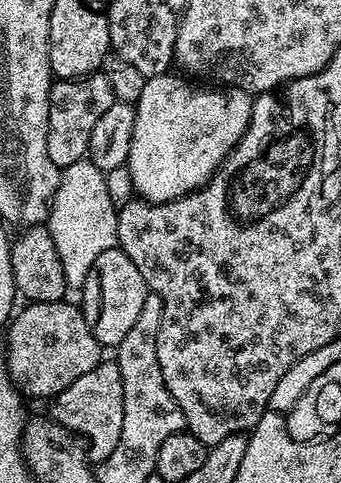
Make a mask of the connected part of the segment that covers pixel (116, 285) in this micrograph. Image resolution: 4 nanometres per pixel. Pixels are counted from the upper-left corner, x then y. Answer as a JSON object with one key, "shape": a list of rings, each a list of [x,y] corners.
{"shape":[[[113,248],[102,252],[102,256],[94,260],[82,293],[84,295],[78,298],[78,302],[84,311],[86,324],[90,324],[90,332],[94,332],[94,340],[98,340],[102,348],[115,348],[122,344],[126,332],[130,332],[130,327],[138,320],[142,304],[146,304],[146,296],[150,291],[134,260],[130,260],[124,250]]]}

